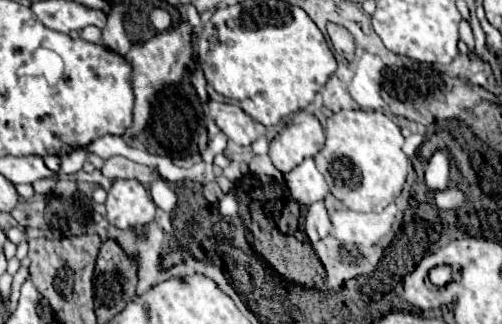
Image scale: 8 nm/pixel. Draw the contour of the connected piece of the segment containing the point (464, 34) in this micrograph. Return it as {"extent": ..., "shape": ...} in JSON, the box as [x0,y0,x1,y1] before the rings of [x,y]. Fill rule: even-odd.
{"extent":[459,20,475,58],"shape":[[[462,20],[459,25],[459,36],[460,39],[466,44],[468,48],[468,55],[470,58],[474,57],[475,51],[475,40],[471,25],[469,22]]]}

